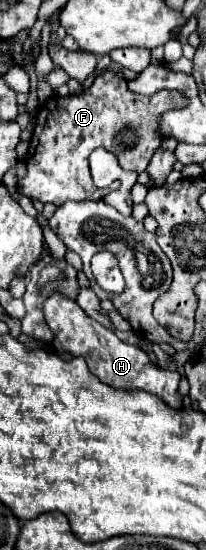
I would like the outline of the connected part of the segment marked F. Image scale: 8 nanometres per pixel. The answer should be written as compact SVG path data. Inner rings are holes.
M105 70L101 76L95 78L93 86L83 90L81 94L75 96L51 96L37 112L35 118L35 132L31 138L31 152L27 154L27 172L25 176L17 182L17 190L27 196L27 198L37 198L43 204L55 204L61 206L67 200L101 200L101 190L95 188L91 174L89 174L89 154L103 146L105 150L113 152L119 160L119 166L123 170L133 170L133 172L145 172L153 152L161 146L161 136L159 136L159 118L167 110L175 110L185 106L187 98L177 92L161 90L153 96L139 96L133 94L127 88L127 82L113 72ZM119 140L135 140L133 146L123 146Z

